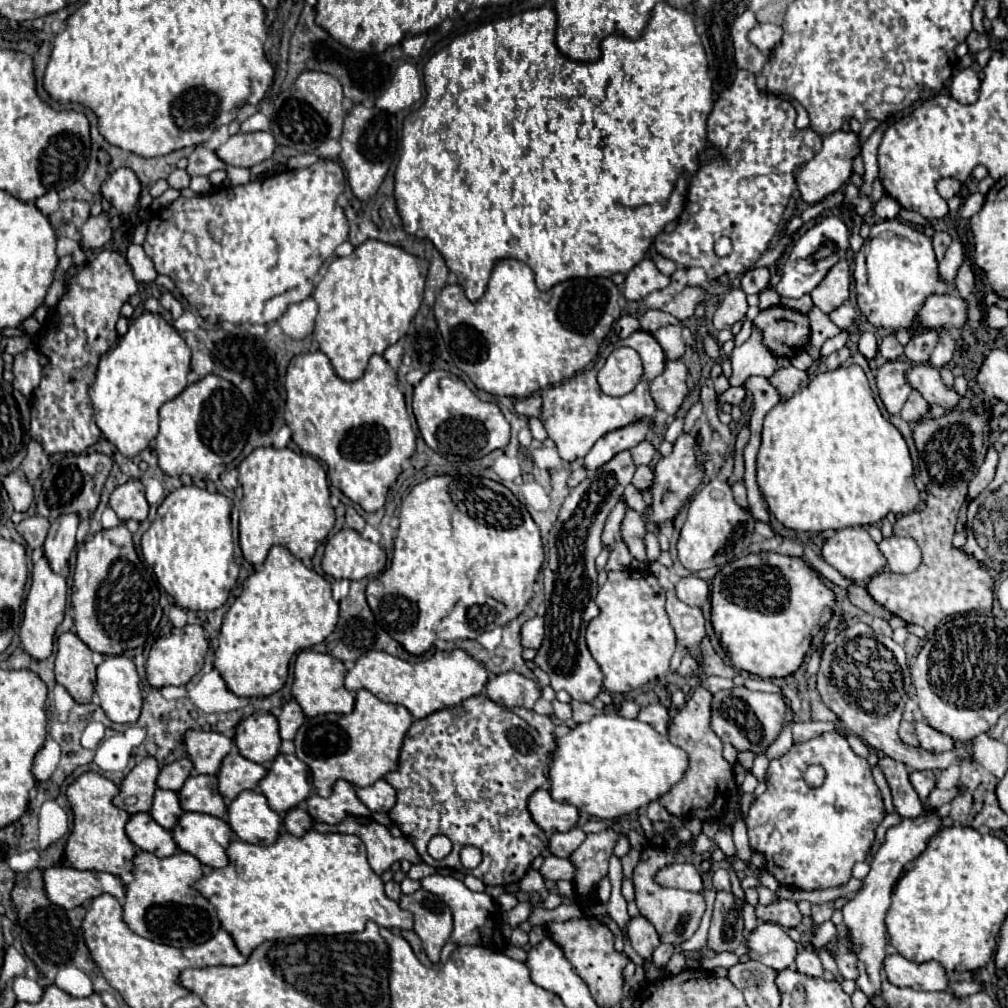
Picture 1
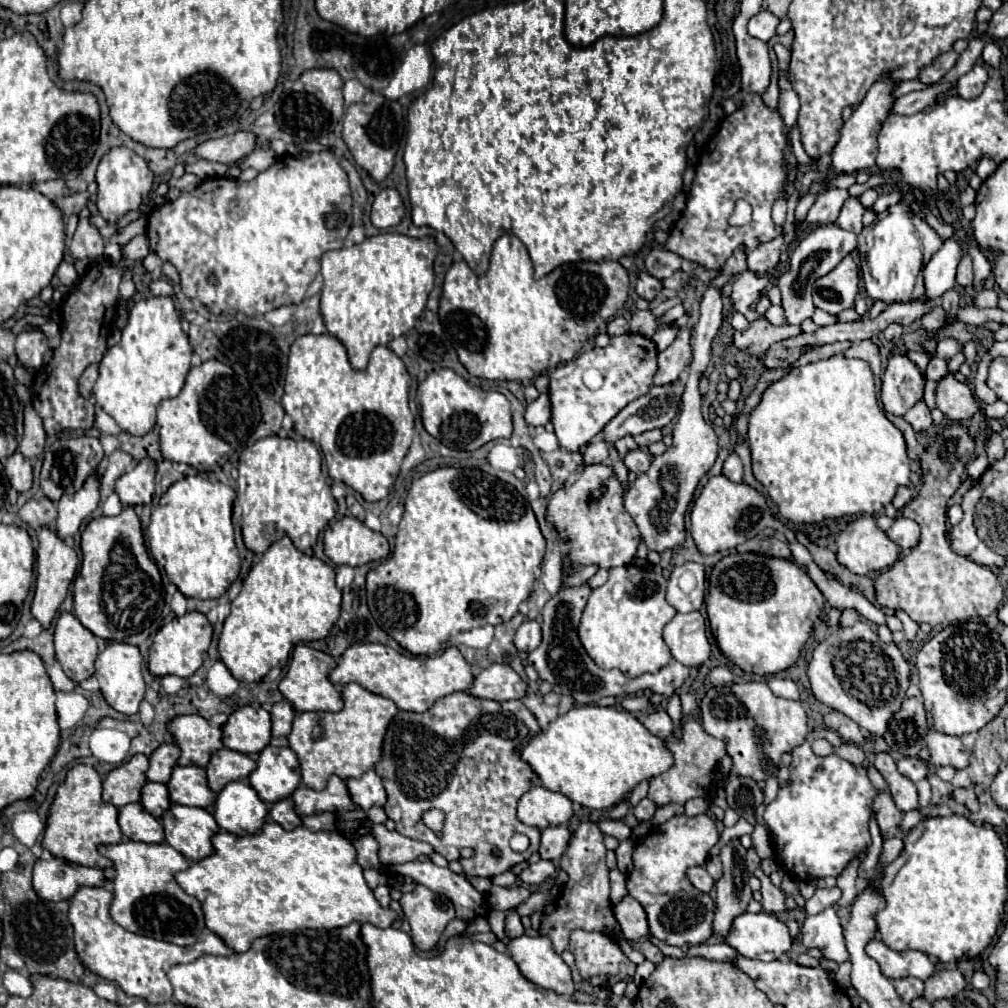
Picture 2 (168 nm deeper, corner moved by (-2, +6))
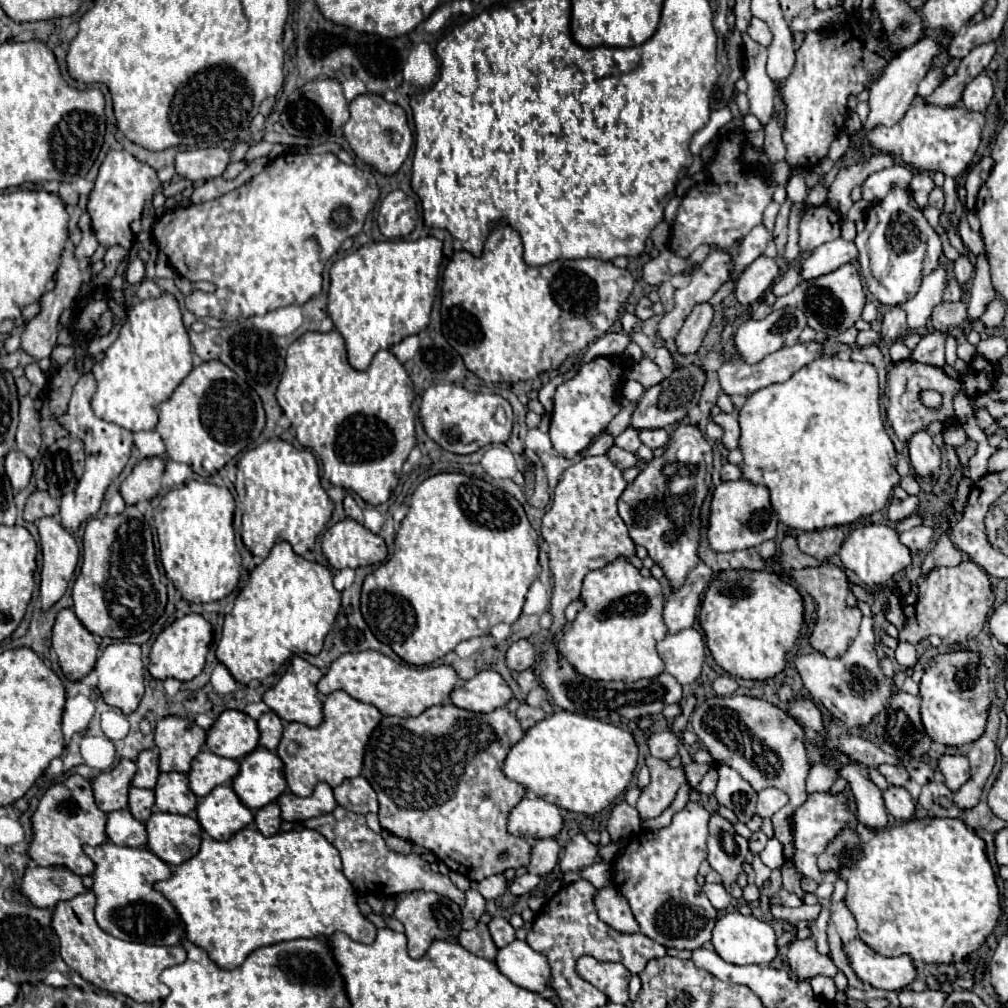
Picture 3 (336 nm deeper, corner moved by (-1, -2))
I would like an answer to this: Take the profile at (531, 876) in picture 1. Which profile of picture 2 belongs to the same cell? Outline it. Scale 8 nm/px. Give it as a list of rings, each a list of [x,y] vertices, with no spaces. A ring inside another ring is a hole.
[[[548,936],[514,938],[508,942],[508,952],[530,982],[566,998],[574,998],[576,986],[570,966],[552,950],[552,940]]]

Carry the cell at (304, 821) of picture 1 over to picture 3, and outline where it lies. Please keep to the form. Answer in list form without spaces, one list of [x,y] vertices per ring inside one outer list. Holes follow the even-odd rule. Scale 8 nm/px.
[[[271,802],[263,808],[259,808],[255,812],[255,820],[253,824],[257,826],[257,830],[263,834],[263,836],[271,836],[275,832],[279,832],[279,824],[281,824],[281,810],[277,806],[277,802]]]

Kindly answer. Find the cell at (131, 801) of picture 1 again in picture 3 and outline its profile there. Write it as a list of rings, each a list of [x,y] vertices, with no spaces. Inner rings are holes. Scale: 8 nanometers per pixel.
[[[121,758],[117,766],[113,766],[107,772],[101,772],[93,780],[93,794],[99,810],[109,814],[127,808],[127,792],[135,770],[137,770],[135,762]]]

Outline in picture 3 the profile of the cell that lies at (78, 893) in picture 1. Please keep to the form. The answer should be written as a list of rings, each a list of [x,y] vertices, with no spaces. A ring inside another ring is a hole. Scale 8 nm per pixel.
[[[29,866],[23,874],[19,892],[37,908],[53,908],[57,902],[71,900],[85,892],[85,886],[81,878],[67,868]],[[55,878],[61,878],[61,884],[55,884]]]

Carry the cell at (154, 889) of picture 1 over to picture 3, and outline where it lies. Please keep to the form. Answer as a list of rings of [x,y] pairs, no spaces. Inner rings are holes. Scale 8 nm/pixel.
[[[103,842],[95,848],[83,846],[83,852],[95,864],[95,872],[91,874],[91,890],[97,896],[95,920],[101,930],[129,942],[145,942],[157,946],[173,946],[183,942],[185,928],[177,910],[169,904],[169,900],[163,894],[153,890],[153,884],[157,880],[165,880],[171,876],[169,864],[159,860],[149,850],[117,846],[111,842]]]

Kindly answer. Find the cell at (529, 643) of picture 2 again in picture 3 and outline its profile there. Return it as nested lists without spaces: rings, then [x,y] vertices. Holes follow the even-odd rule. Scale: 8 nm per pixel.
[[[517,640],[509,646],[505,654],[505,664],[513,672],[529,670],[535,664],[535,648],[529,640]]]

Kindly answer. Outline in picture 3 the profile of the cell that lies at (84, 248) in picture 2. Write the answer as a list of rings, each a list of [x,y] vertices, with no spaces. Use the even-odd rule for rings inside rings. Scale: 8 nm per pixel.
[[[69,244],[63,252],[63,262],[57,270],[57,282],[55,282],[55,288],[51,292],[45,292],[41,296],[41,310],[39,314],[29,320],[25,324],[25,330],[21,334],[21,348],[31,354],[35,360],[41,360],[41,358],[47,358],[55,346],[55,340],[57,340],[57,326],[59,326],[59,316],[65,308],[71,308],[77,298],[79,298],[79,288],[83,284],[83,278],[85,278],[85,270],[89,268],[89,258],[85,260],[75,260],[73,258],[73,244]]]

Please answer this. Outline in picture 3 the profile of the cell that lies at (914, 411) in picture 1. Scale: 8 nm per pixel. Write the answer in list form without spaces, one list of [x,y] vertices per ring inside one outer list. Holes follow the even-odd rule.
[[[925,430],[917,432],[907,442],[907,448],[915,474],[925,480],[937,480],[941,466],[941,450],[933,444],[933,438]]]

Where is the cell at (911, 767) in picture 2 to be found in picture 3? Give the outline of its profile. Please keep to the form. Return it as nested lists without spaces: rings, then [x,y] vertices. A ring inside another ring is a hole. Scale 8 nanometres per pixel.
[[[881,764],[881,766],[877,766],[877,770],[885,776],[885,780],[887,780],[891,786],[903,786],[903,784],[909,780],[907,770],[903,770],[903,768],[899,768],[899,766]]]

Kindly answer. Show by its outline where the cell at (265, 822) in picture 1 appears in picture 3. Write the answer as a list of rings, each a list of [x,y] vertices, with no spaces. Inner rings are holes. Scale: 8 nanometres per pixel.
[[[215,786],[197,802],[195,814],[203,832],[213,840],[227,840],[253,822],[253,812],[239,802],[231,786]]]

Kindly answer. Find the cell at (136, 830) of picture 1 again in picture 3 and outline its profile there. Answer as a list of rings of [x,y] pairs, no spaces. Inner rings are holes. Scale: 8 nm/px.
[[[117,810],[107,816],[107,838],[117,846],[145,846],[147,832],[145,826],[131,816],[129,810]]]

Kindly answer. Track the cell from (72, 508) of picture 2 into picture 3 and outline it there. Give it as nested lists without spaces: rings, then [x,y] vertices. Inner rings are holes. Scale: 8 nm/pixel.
[[[91,372],[83,374],[73,388],[73,396],[69,400],[67,412],[61,416],[61,420],[57,420],[69,434],[73,434],[85,442],[85,454],[87,454],[83,478],[79,480],[77,488],[71,494],[65,494],[61,498],[59,516],[61,516],[61,524],[69,530],[77,530],[83,520],[97,514],[97,510],[101,508],[103,494],[105,494],[107,486],[121,474],[121,470],[125,468],[125,464],[131,456],[131,448],[133,448],[133,432],[129,432],[117,424],[105,422],[93,414],[93,410],[91,410],[93,392],[95,392],[93,374]]]

